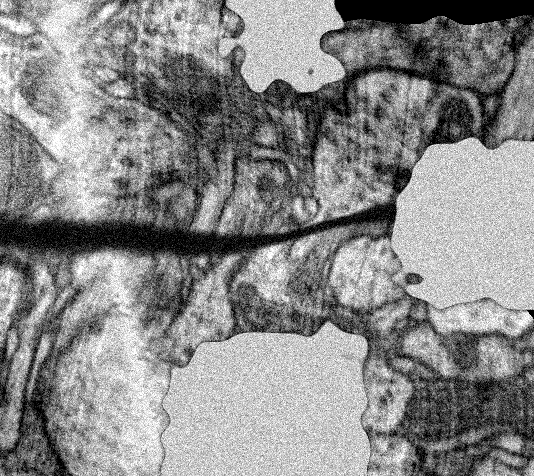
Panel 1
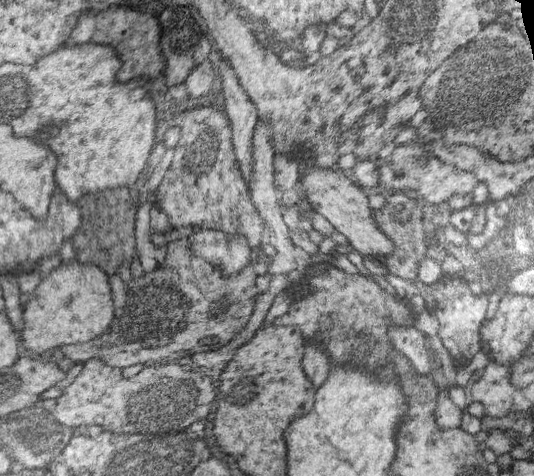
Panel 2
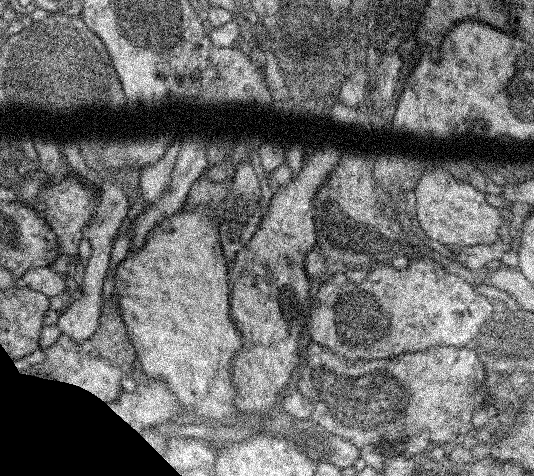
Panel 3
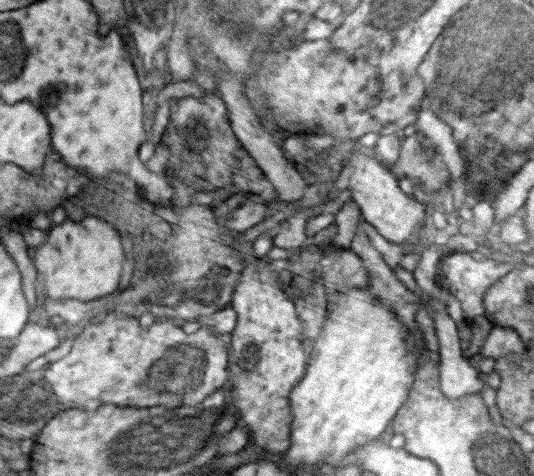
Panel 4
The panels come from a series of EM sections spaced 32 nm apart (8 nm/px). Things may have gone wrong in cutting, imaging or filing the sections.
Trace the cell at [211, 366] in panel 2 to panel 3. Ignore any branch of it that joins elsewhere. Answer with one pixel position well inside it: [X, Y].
[315, 266]

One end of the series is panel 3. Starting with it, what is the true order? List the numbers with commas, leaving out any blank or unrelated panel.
3, 1, 4, 2

